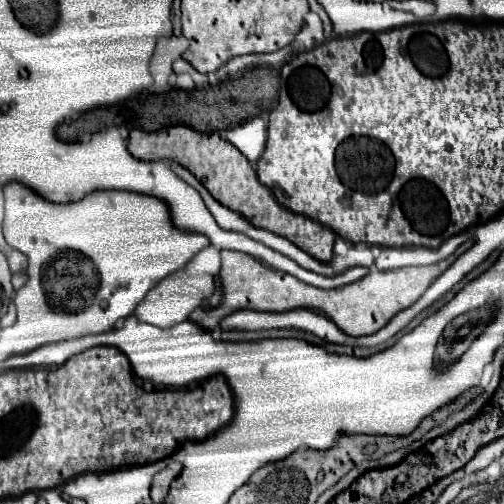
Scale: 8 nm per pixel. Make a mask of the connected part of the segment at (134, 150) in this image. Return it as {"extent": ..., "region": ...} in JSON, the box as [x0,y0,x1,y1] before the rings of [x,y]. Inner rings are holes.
{"extent":[127,126,335,262],"region":[[[171,126],[163,128],[157,132],[143,132],[143,130],[131,130],[129,132],[129,142],[127,150],[137,158],[137,160],[175,160],[181,166],[185,166],[209,192],[211,196],[221,202],[227,208],[233,208],[235,212],[241,212],[249,222],[253,222],[259,228],[271,230],[287,240],[291,240],[295,246],[311,254],[313,258],[327,262],[333,254],[333,240],[335,234],[301,214],[295,214],[291,210],[285,210],[271,194],[267,186],[263,186],[257,180],[257,174],[249,160],[227,140],[219,138],[217,132],[213,134],[201,134],[189,126]],[[157,140],[159,140],[159,156],[157,156]]]}

